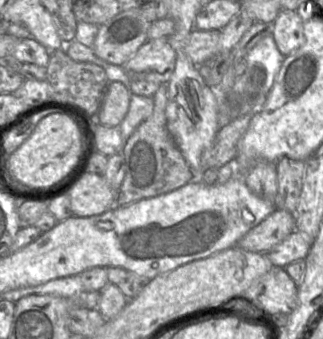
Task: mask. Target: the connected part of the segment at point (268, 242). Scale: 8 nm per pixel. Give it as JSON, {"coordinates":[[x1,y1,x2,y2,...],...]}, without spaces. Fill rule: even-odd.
{"coordinates":[[275,209,246,233,235,246,250,252,267,253,295,230,294,215,286,210]]}

